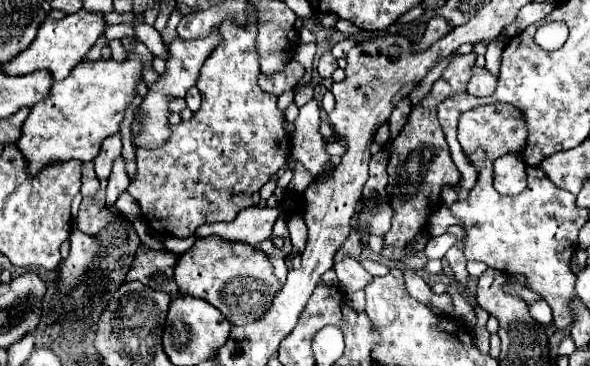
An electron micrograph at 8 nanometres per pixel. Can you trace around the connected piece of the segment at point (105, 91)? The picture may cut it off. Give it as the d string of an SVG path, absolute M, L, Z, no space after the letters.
M134 38L134 48L126 50L126 58L116 62L114 58L100 58L96 62L80 62L72 68L68 78L54 82L46 100L32 106L28 120L22 126L18 148L28 162L30 174L36 174L48 162L58 160L94 160L102 142L120 132L126 108L138 94L136 88L142 80L144 68L152 66L154 54Z

